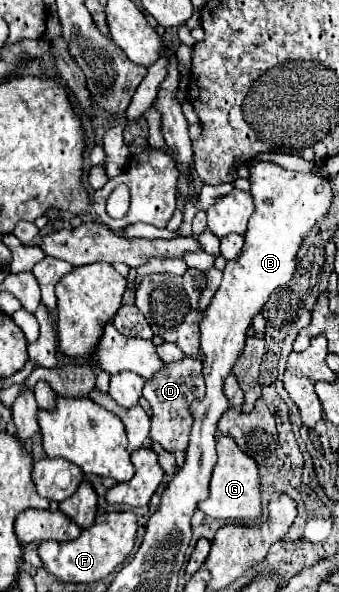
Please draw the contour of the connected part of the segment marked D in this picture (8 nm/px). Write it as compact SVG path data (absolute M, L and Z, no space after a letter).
M186 356L178 364L168 364L152 380L146 381L144 386L144 398L152 406L152 430L150 430L150 440L158 442L166 452L178 452L186 450L188 444L188 434L192 428L192 418L190 418L190 402L196 396L204 394L204 378L202 378L202 362L198 358Z

